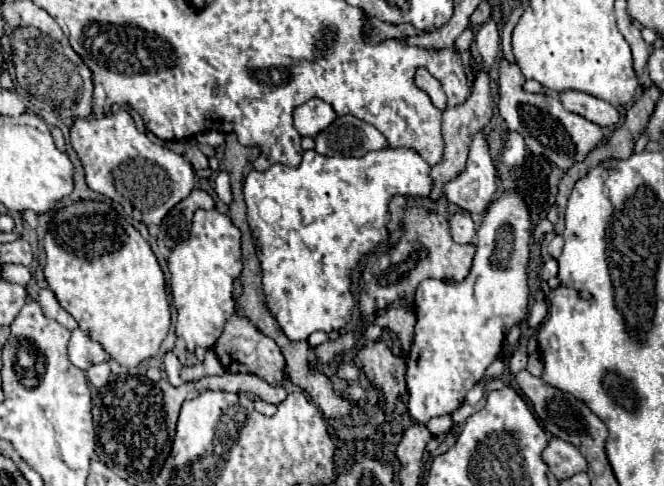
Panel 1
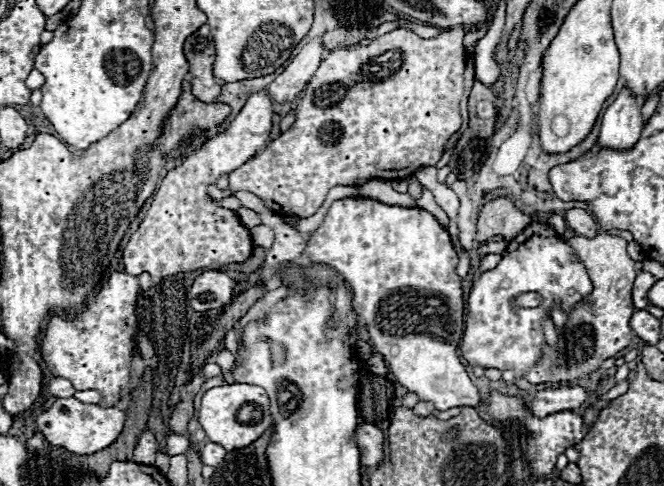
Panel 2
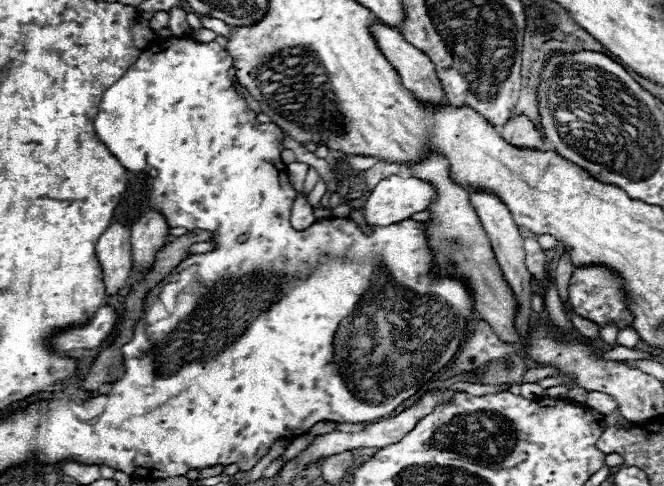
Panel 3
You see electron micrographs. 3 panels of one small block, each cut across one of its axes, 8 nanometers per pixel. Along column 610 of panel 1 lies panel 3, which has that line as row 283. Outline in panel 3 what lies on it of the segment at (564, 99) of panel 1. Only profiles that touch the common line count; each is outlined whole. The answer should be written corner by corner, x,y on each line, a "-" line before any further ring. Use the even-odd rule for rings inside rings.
112,222
96,244
96,254
104,272
104,284
108,294
116,294
124,288
128,280
128,272
132,268
132,244
130,244
130,228

